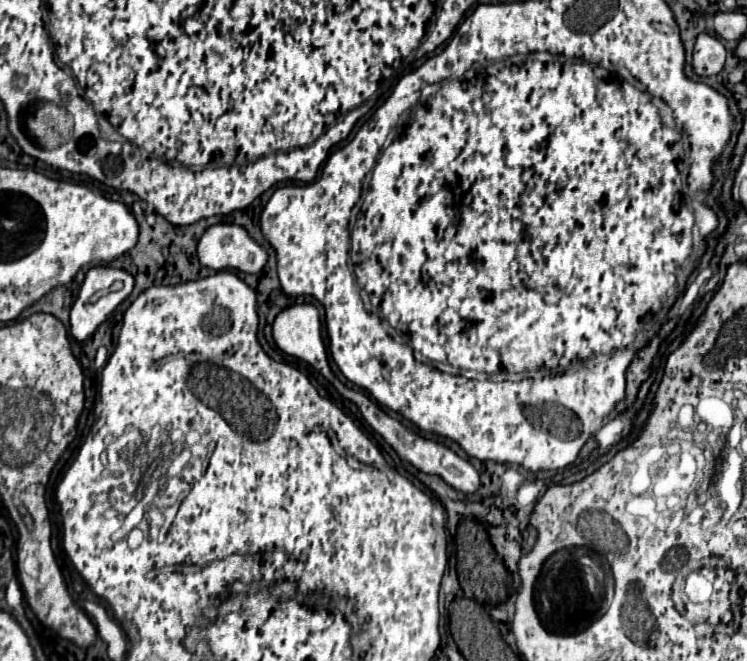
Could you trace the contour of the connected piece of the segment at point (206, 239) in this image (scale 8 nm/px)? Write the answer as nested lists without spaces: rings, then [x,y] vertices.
[[[219,223],[209,227],[203,237],[199,239],[197,257],[203,267],[209,267],[213,271],[241,271],[241,273],[259,273],[267,263],[267,251],[255,243],[247,231],[239,225]]]

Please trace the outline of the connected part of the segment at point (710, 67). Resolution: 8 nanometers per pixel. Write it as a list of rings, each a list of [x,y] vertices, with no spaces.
[[[699,35],[693,51],[693,69],[697,75],[717,75],[725,65],[725,47],[713,35]]]

